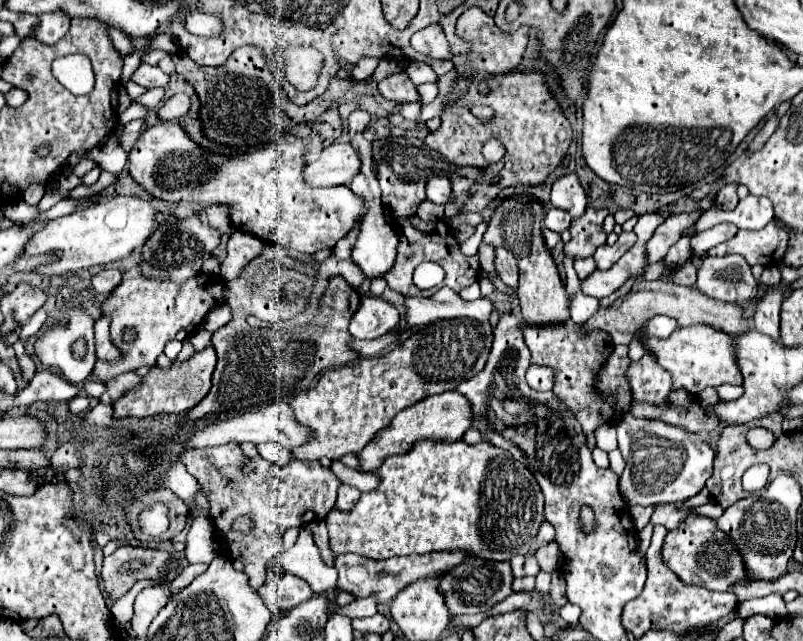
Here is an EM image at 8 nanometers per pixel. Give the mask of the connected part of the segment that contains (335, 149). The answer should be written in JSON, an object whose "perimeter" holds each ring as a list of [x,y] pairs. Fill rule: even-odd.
{"perimeter":[[[332,144],[322,150],[322,156],[304,168],[306,184],[314,188],[330,188],[330,186],[348,186],[352,178],[360,172],[362,160],[352,144]]]}

